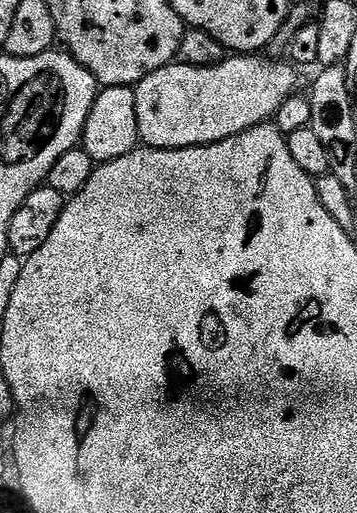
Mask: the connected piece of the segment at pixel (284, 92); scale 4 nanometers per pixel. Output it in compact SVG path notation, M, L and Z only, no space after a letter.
M239 53L234 57L227 57L223 62L217 64L216 66L206 66L206 67L194 67L191 64L184 63L182 61L176 61L170 63L167 67L162 67L157 73L153 73L149 77L142 79L139 84L135 87L135 100L137 101L137 129L139 130L140 140L148 148L157 151L180 151L186 147L208 147L214 143L220 143L225 141L229 137L234 135L240 135L245 133L249 129L254 127L260 127L262 123L274 120L275 115L281 109L282 105L291 95L296 94L297 88L295 87L299 83L299 79L295 74L297 74L296 68L292 66L290 62L279 61L276 62L274 58L266 57L267 59L259 59L263 57L256 57L251 53Z

